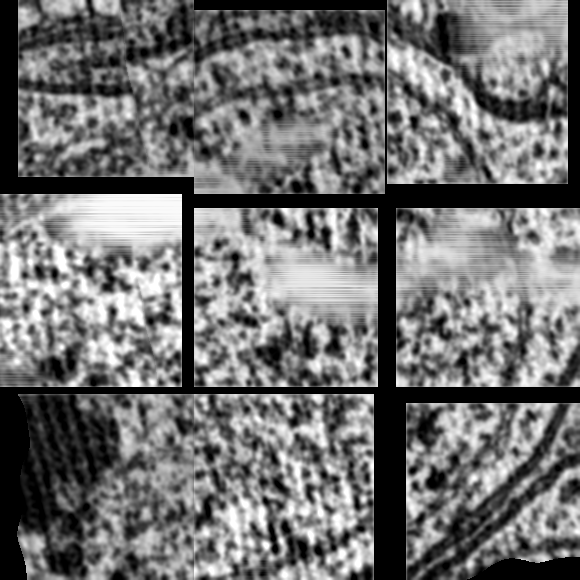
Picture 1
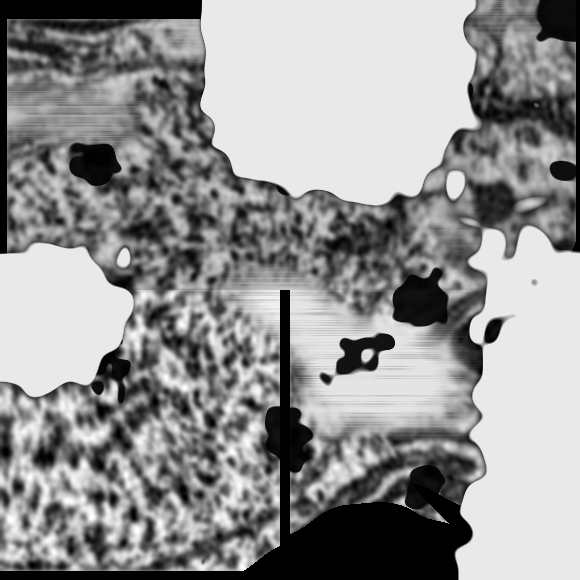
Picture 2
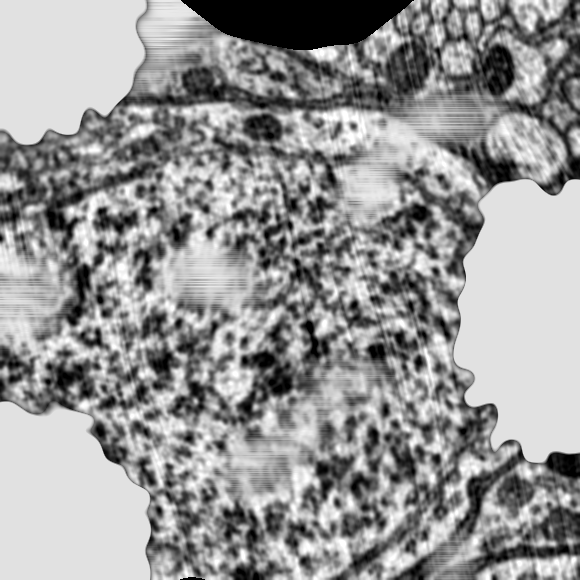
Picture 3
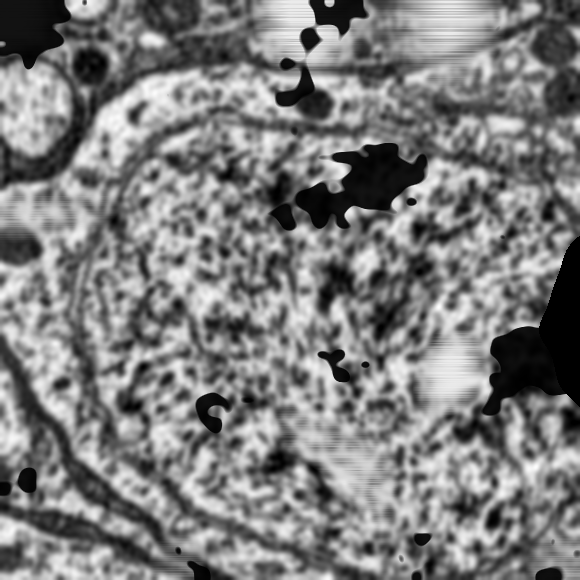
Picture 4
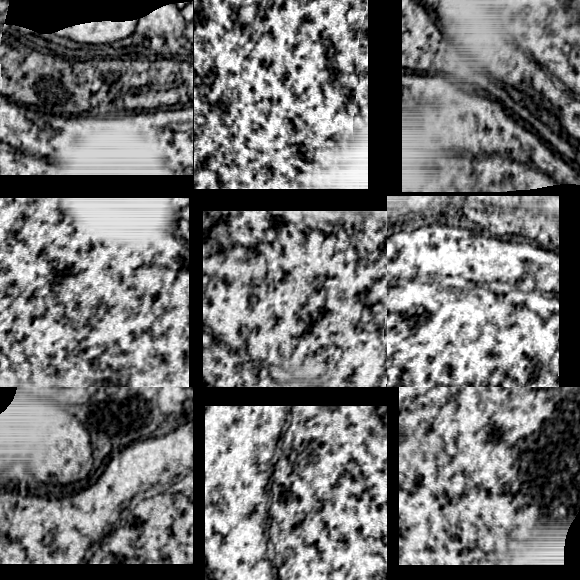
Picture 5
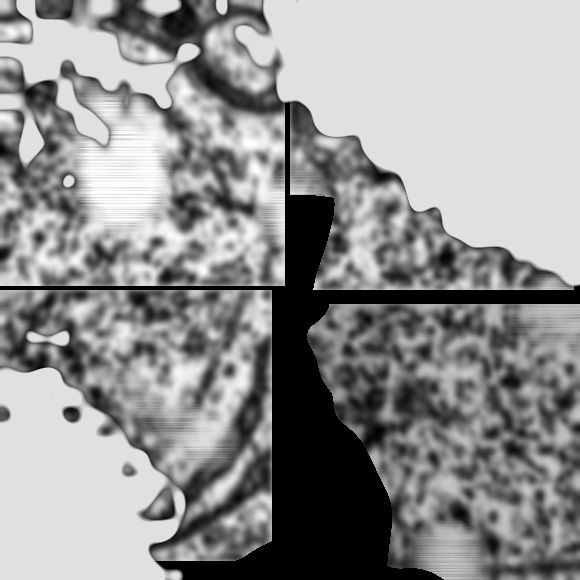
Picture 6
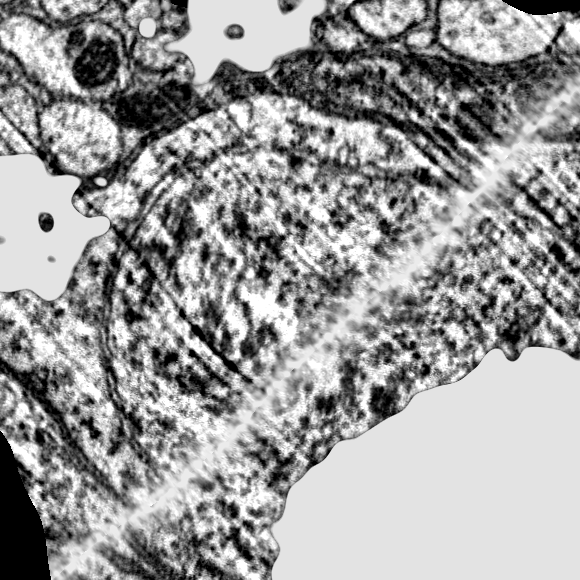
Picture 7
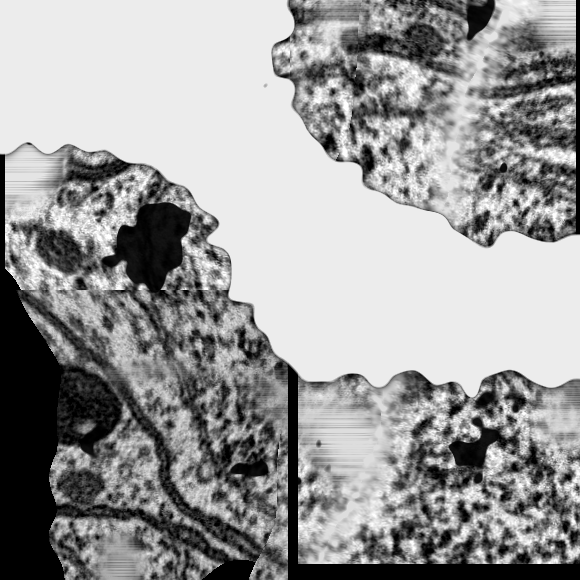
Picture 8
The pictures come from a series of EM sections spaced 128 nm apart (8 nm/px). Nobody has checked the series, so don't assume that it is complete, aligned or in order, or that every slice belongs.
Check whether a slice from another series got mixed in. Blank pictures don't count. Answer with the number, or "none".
none

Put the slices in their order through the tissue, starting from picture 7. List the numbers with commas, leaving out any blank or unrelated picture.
7, 5, 1, 2, 8, 3, 6, 4

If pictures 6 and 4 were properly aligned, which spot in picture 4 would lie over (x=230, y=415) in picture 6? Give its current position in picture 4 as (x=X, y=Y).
(x=96, y=478)

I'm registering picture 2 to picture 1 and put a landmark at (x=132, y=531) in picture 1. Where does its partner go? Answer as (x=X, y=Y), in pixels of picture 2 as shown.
(x=2, y=466)

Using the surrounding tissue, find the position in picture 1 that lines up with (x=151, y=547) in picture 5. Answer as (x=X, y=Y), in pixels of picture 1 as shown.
(x=424, y=148)

